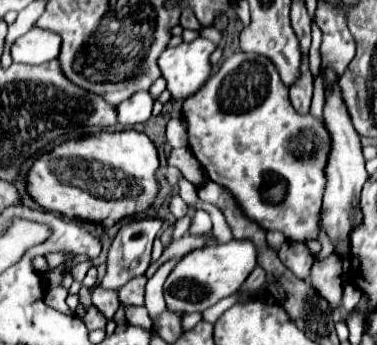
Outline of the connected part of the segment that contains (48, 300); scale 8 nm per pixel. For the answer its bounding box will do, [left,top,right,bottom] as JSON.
[44,287,75,316]

